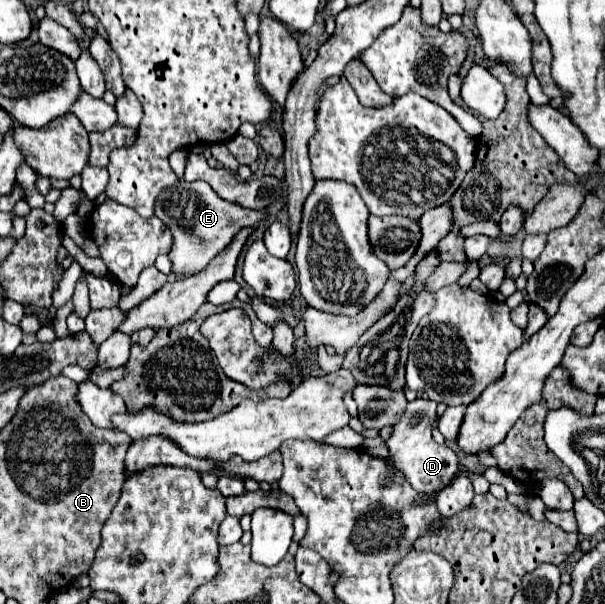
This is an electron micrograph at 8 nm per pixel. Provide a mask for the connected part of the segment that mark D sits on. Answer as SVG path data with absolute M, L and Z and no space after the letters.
M415 399L409 403L409 409L405 409L405 415L393 427L393 433L387 439L393 467L403 471L407 481L417 491L423 491L423 493L437 493L443 487L447 487L457 475L459 463L461 463L457 453L451 447L439 445L431 437L431 429L435 421L437 421L437 403L431 399Z

